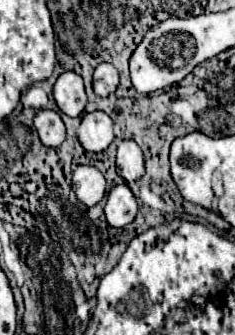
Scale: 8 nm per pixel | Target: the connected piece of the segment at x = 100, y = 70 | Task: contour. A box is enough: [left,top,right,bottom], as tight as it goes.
[93,63,119,97]

